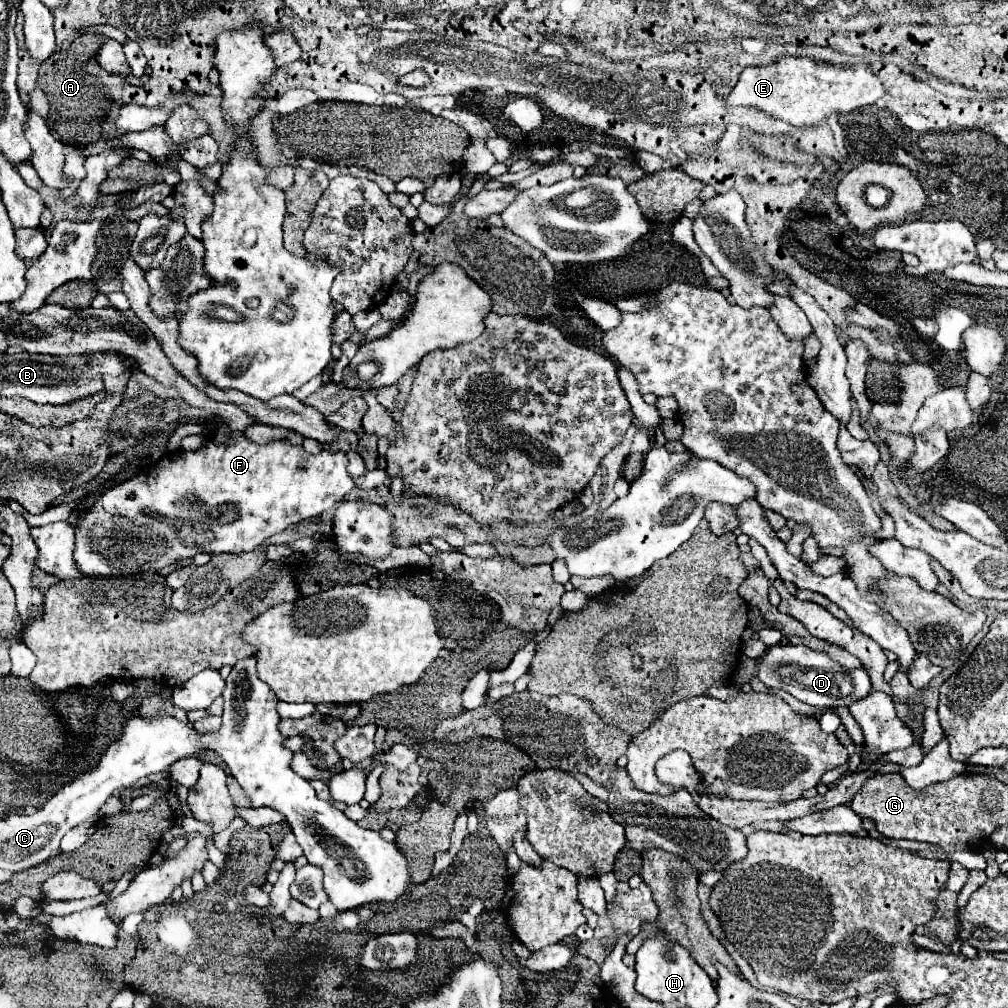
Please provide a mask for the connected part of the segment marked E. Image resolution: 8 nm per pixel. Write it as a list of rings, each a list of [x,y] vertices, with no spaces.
[[[780,57],[774,65],[746,67],[726,99],[726,107],[752,107],[792,127],[818,127],[832,113],[844,115],[876,103],[884,87],[868,65],[834,67],[806,57]]]

